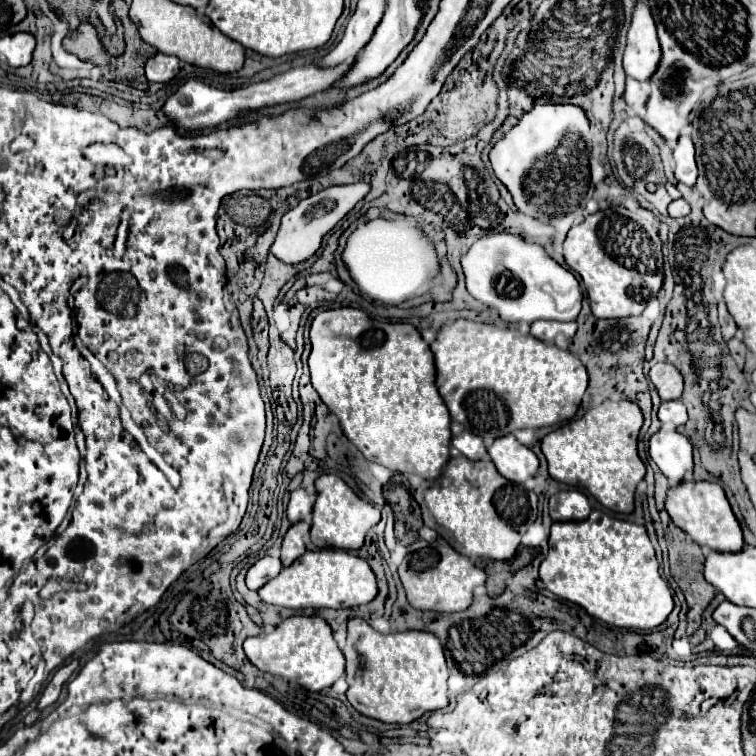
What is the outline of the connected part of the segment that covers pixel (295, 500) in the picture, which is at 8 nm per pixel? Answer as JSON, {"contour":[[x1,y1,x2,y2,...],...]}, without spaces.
{"contour":[[297,488,291,492,291,500,287,504,287,518,291,522,299,522,305,520,308,524,312,522,313,502,309,498,309,494,303,488]]}

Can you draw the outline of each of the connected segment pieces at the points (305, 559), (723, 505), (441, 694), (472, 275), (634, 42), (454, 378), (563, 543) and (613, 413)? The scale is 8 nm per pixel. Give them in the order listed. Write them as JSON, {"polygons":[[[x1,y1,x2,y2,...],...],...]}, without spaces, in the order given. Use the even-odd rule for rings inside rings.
{"polygons":[[[323,548,305,552,277,578,267,582,259,596,263,602,285,608,353,608,371,602,377,596,377,580,365,560,343,550]],[[685,480,681,482,681,486,673,486,667,492,667,512,671,516,671,520,685,530,693,542,697,542,703,548,709,550,719,550,719,552,727,552,727,554,735,554,737,550,743,550,745,540,741,534,741,526,735,518,735,514,731,512,729,500,723,492,723,488,715,482,693,482,693,480]],[[351,618,343,654,349,664,351,660,357,664,355,674,347,674,347,700,367,718,389,724,411,724,421,714,449,704,445,654,439,646,439,638,431,632,405,630,379,634,365,620]],[[491,234,479,238,461,258,469,294,489,308,495,308,507,322,575,320,581,310,581,290,575,276,557,264,543,246,525,242,513,234],[501,252,505,256,501,258],[497,266,503,266,503,272]],[[637,2,633,12,633,22,627,34,627,48,623,54,623,68,629,78,639,82,651,80,661,62,661,46,655,32,655,22,651,18,649,6]],[[455,320,439,330,431,350,435,354,437,368,435,384,451,412,451,418,463,424,465,430,481,436,487,446,495,438,507,436,519,428,543,428,573,418,587,390,587,372,575,354,561,350,555,344,545,344,531,334,521,336,519,330]],[[593,510,583,522,555,522,549,536,549,554,539,566,543,588,579,604,591,616,621,628,653,630,667,620,673,598,659,576,653,544,645,526,615,520]],[[605,400,597,408,589,408,583,418,573,420,543,438,541,450,549,462,551,478,587,490,613,512,631,514,635,488,645,476,645,464,637,454,641,426,643,414,635,402]]]}

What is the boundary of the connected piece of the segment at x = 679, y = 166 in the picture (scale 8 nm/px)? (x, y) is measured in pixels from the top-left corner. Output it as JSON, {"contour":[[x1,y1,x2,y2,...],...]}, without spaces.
{"contour":[[683,134,673,150,675,158,675,178,687,186,695,184,697,166,695,166,695,146,691,134]]}

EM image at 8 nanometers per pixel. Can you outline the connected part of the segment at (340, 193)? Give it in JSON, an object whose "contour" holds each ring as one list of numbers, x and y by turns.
{"contour":[[355,182,355,184,343,184,343,186,329,186,305,200,301,200,293,210,289,210,283,220,281,228,277,232,277,238,271,246,271,252,287,264,299,264,307,258,311,258,319,246,323,236,359,202,367,196,369,184,367,182]]}

